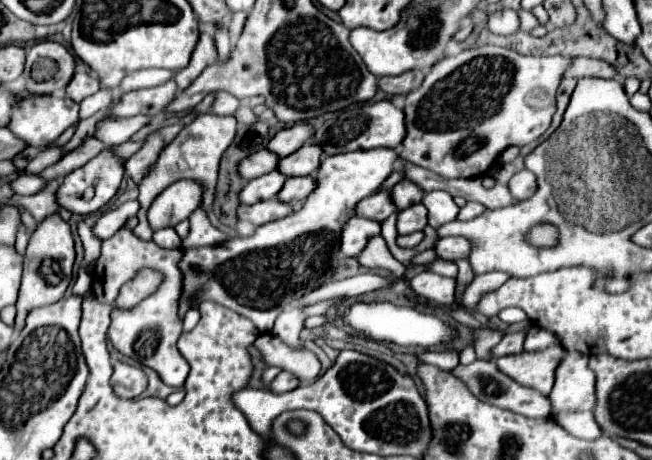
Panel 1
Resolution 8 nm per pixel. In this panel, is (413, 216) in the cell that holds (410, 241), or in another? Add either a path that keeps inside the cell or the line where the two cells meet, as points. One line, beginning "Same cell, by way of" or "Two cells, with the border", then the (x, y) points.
Two cells, with the border (397, 234), (410, 235), (410, 233), (415, 233), (416, 231), (423, 231)

